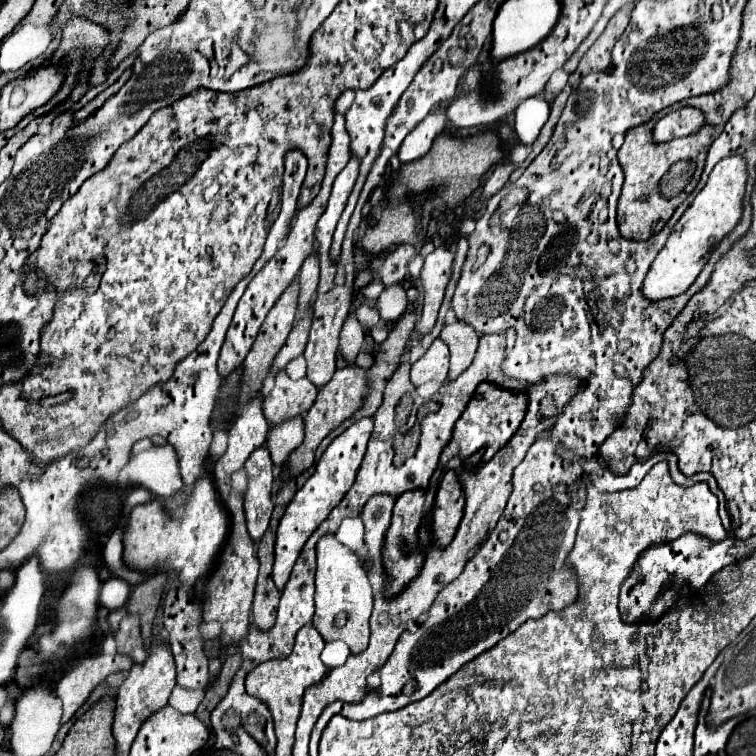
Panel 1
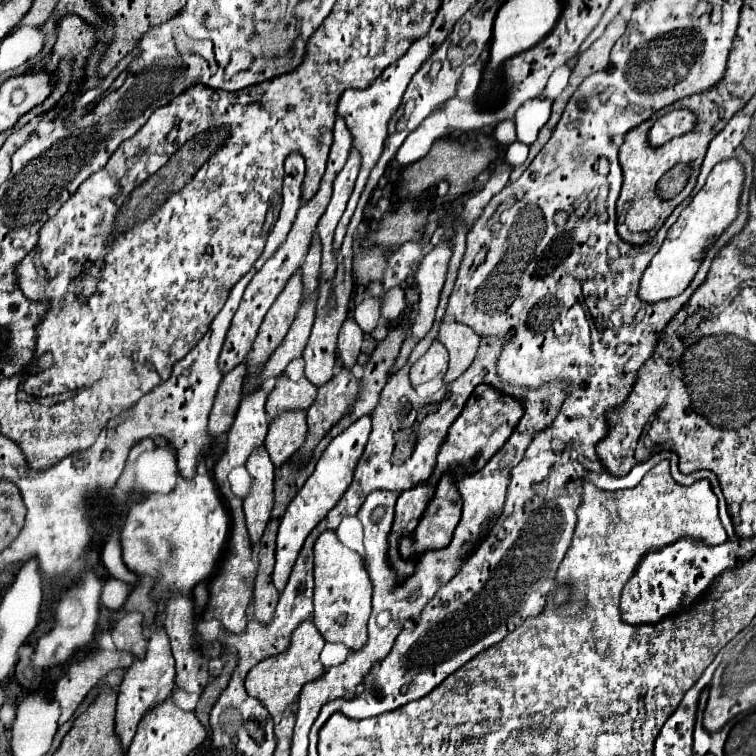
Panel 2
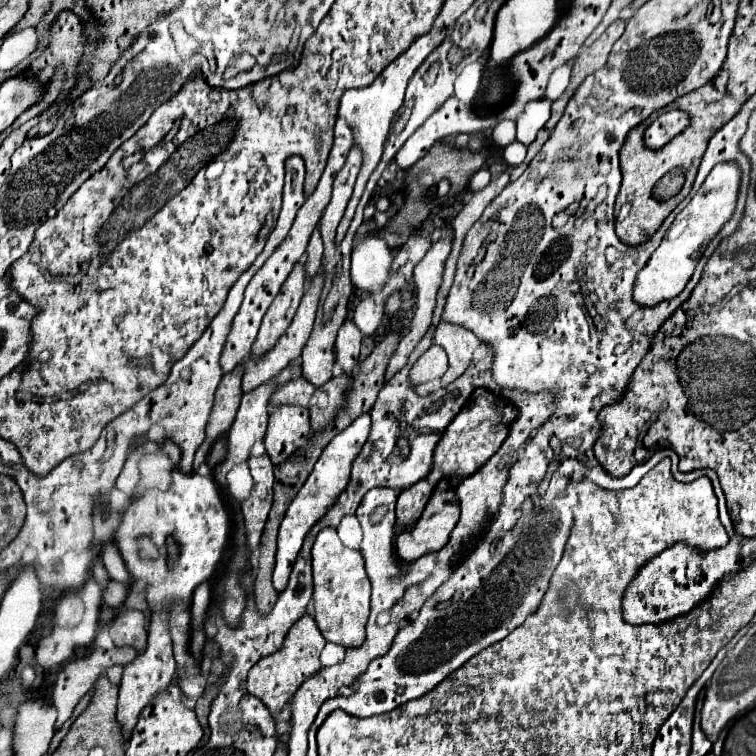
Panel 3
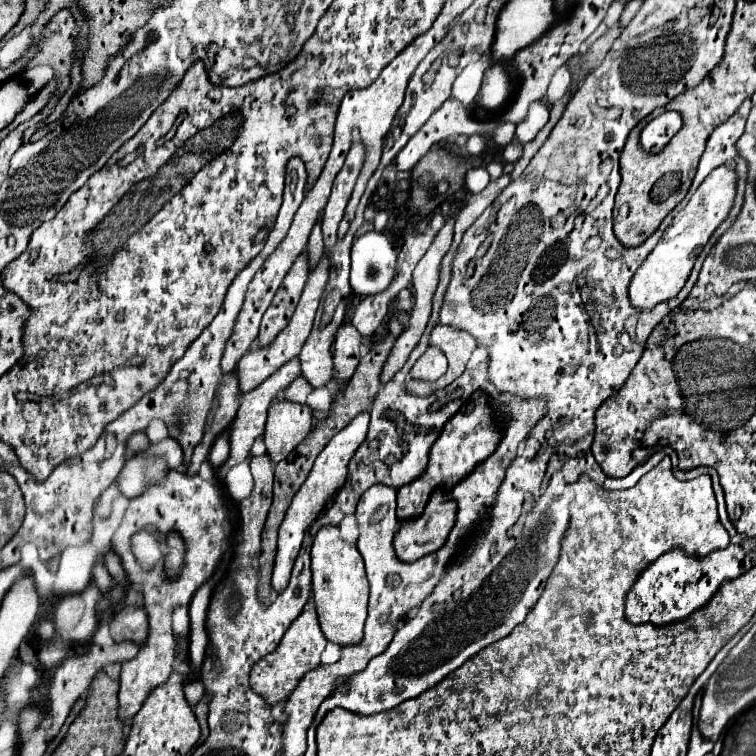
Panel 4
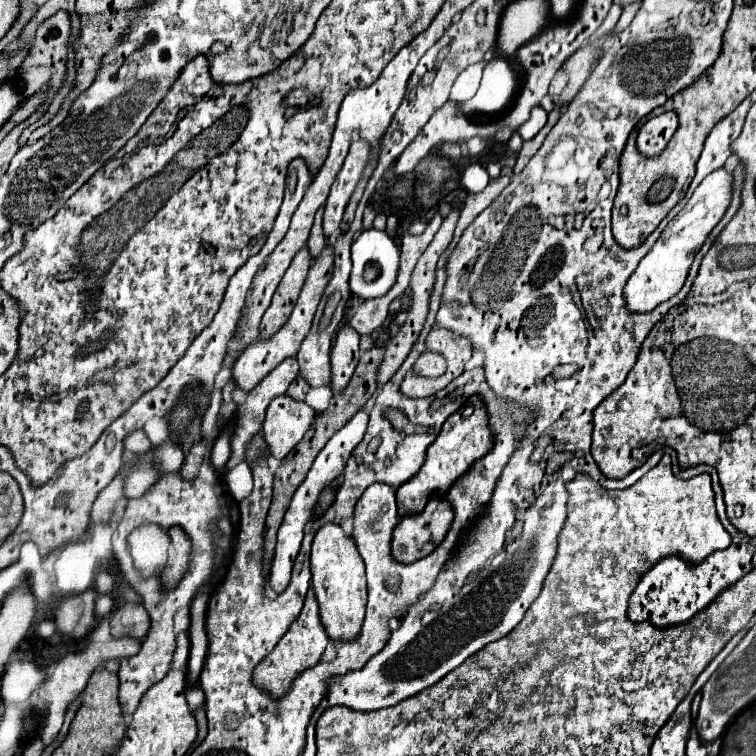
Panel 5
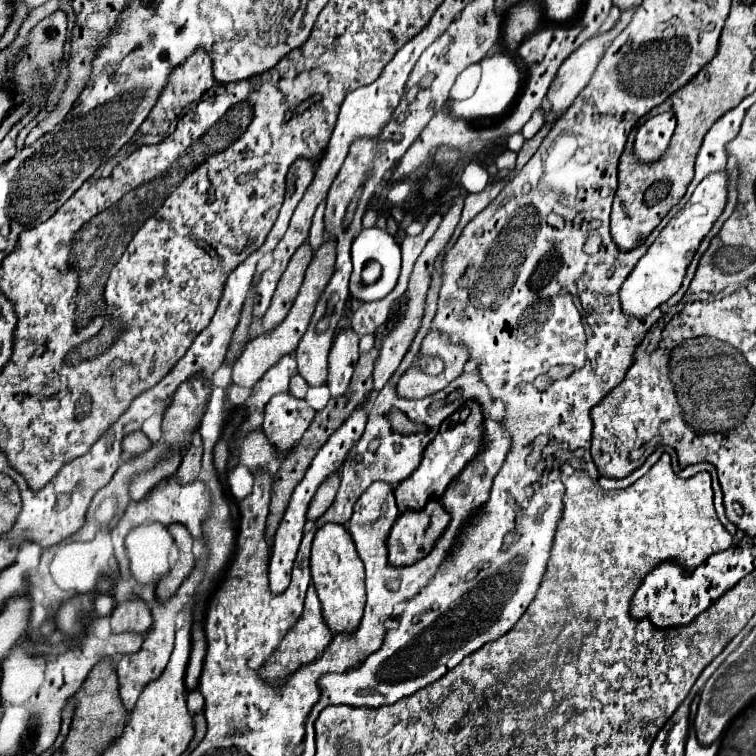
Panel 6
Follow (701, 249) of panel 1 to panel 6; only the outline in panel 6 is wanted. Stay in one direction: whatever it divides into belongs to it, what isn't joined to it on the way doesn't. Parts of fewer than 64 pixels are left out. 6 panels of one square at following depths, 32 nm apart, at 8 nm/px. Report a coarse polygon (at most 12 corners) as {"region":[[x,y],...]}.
{"region":[[706,176],[620,288],[624,316],[674,296],[726,206]]}

